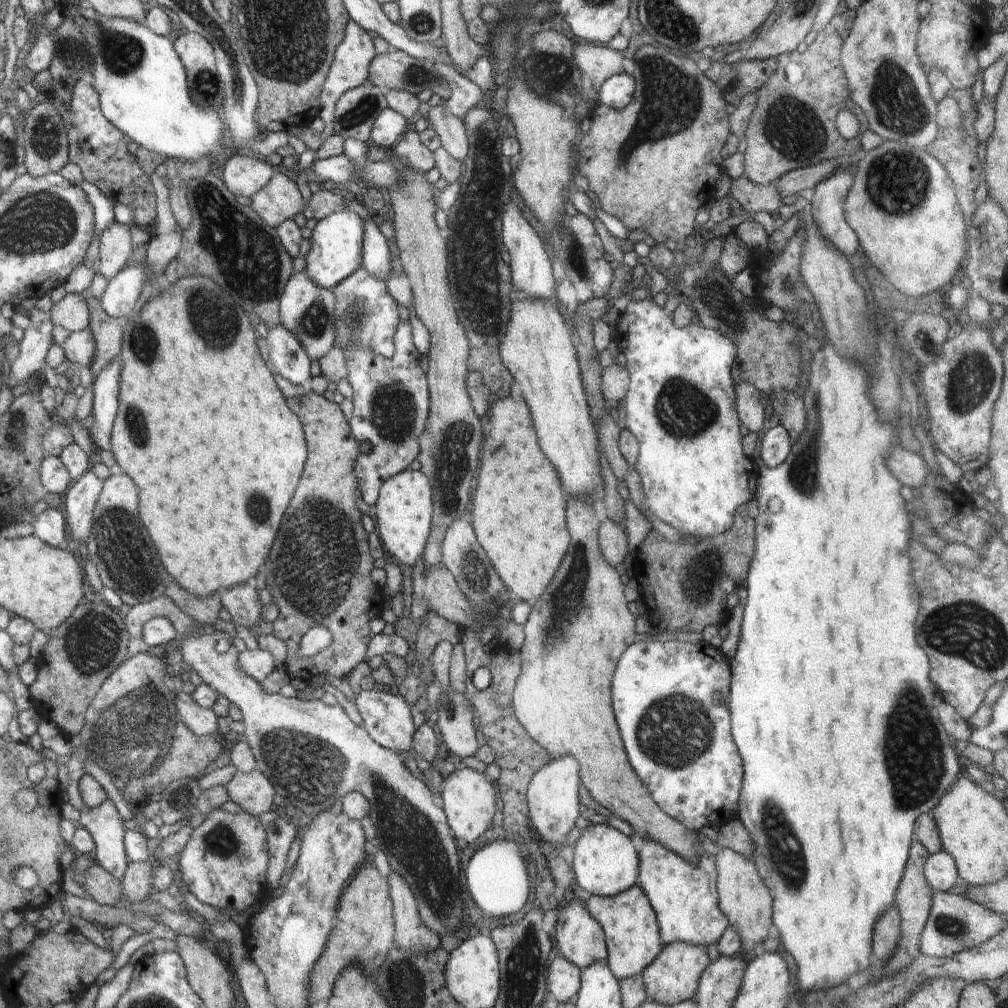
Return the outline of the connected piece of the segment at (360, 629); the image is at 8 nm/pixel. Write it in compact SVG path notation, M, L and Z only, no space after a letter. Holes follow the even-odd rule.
M308 390L306 394L293 402L296 414L308 428L308 472L304 472L304 484L300 484L300 492L296 492L296 500L292 500L292 508L288 508L288 520L284 520L284 528L280 528L280 540L276 540L276 548L272 548L272 556L268 556L266 568L267 589L272 594L272 603L278 606L279 614L273 622L271 637L276 636L287 646L284 666L290 678L311 680L324 672L348 678L348 674L366 658L366 648L370 642L370 620L380 617L382 612L382 594L378 586L370 580L370 570L374 568L372 554L368 550L368 534L362 528L362 514L356 508L356 475L354 462L358 462L359 442L350 434L348 422L334 402L328 402L324 395ZM313 626L325 626L332 635L329 648L310 658L297 656L301 638Z

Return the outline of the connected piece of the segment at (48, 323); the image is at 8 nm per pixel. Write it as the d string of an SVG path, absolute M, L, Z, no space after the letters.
M34 308L28 313L31 324L23 333L18 357L11 361L8 384L12 390L17 384L24 385L31 377L41 373L40 366L53 343L53 322L49 313Z

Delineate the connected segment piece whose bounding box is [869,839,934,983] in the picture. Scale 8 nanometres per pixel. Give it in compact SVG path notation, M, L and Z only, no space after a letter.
M914 839L911 842L909 848L909 857L906 861L898 888L896 889L895 902L899 913L901 914L900 923L900 936L898 944L894 949L894 952L890 955L890 958L884 964L876 964L878 972L873 976L870 976L869 982L876 983L881 979L892 977L896 973L907 969L913 960L918 956L920 948L921 932L924 930L928 915L930 914L932 896L934 890L932 890L929 882L925 879L925 862L929 857L927 850L920 844L920 841Z

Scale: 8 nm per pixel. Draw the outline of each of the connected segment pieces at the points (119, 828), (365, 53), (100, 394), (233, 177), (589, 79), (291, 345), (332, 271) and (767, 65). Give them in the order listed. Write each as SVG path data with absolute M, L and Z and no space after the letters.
M108 797L100 806L84 809L80 811L80 824L85 829L88 829L90 836L95 842L95 852L93 860L95 863L102 865L113 877L116 877L120 882L124 876L129 860L125 851L123 836L125 835L125 827L114 803Z
M348 21L348 36L343 36L342 42L336 47L335 58L332 65L332 76L328 77L328 88L323 88L321 96L321 115L324 121L325 129L319 136L315 136L310 127L307 126L289 126L286 131L291 135L297 136L306 144L307 148L317 151L325 139L334 134L335 107L338 106L339 99L342 98L348 90L359 87L368 82L369 68L371 60L376 56L374 54L374 44L367 30L364 30L356 21Z
M116 357L92 383L92 412L87 423L91 442L100 450L111 450L111 432L117 415L121 382L121 358Z
M234 152L232 156L228 154L224 170L219 174L232 194L251 198L272 180L274 168L268 162L250 158L250 154Z
M579 42L573 49L573 57L581 70L587 89L594 88L597 92L607 78L625 72L622 65L625 56L606 45Z
M280 324L276 328L268 329L265 339L270 349L272 365L282 378L302 386L310 382L317 371L316 366L310 363L304 347L294 334Z
M348 209L336 211L319 220L312 231L311 249L305 256L307 275L317 285L333 289L344 278L358 271L362 266L362 241L364 238L363 222L356 213Z
M777 57L740 59L732 64L721 60L712 62L704 74L717 84L723 99L737 107L746 95L759 92L776 67Z

